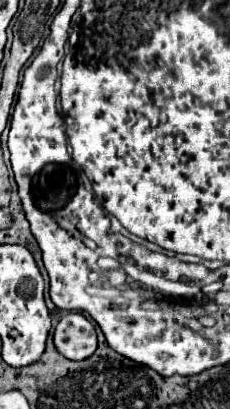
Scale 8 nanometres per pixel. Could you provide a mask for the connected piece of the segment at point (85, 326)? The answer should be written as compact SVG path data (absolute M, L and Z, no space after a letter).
M69 313L57 323L53 343L63 357L83 361L95 353L97 333L87 317L81 313Z

